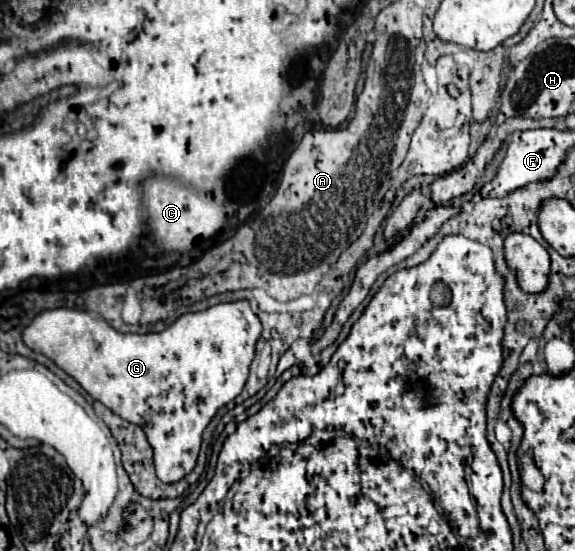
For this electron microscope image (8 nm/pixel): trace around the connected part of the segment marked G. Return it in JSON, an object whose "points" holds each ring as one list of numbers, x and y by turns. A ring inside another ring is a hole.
{"points":[[248,301,220,303,200,313,186,313,162,333,126,335,114,331,106,321,96,321,88,311,50,309,42,311,22,331,22,341,36,353,52,359,62,371,74,377,84,391,120,417,140,425,154,449,156,475,164,483,178,483,196,467,202,433,220,407,240,395,248,367,254,357,254,345,262,325,252,313]]}

